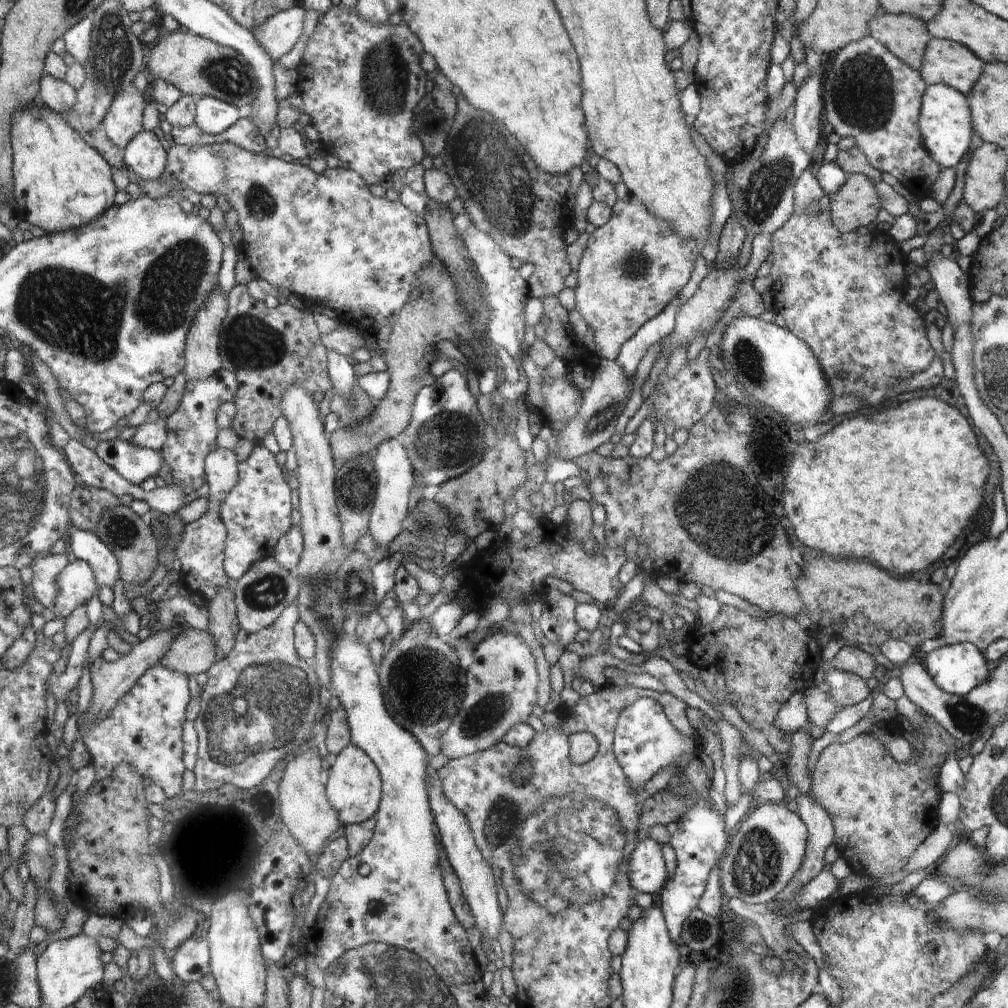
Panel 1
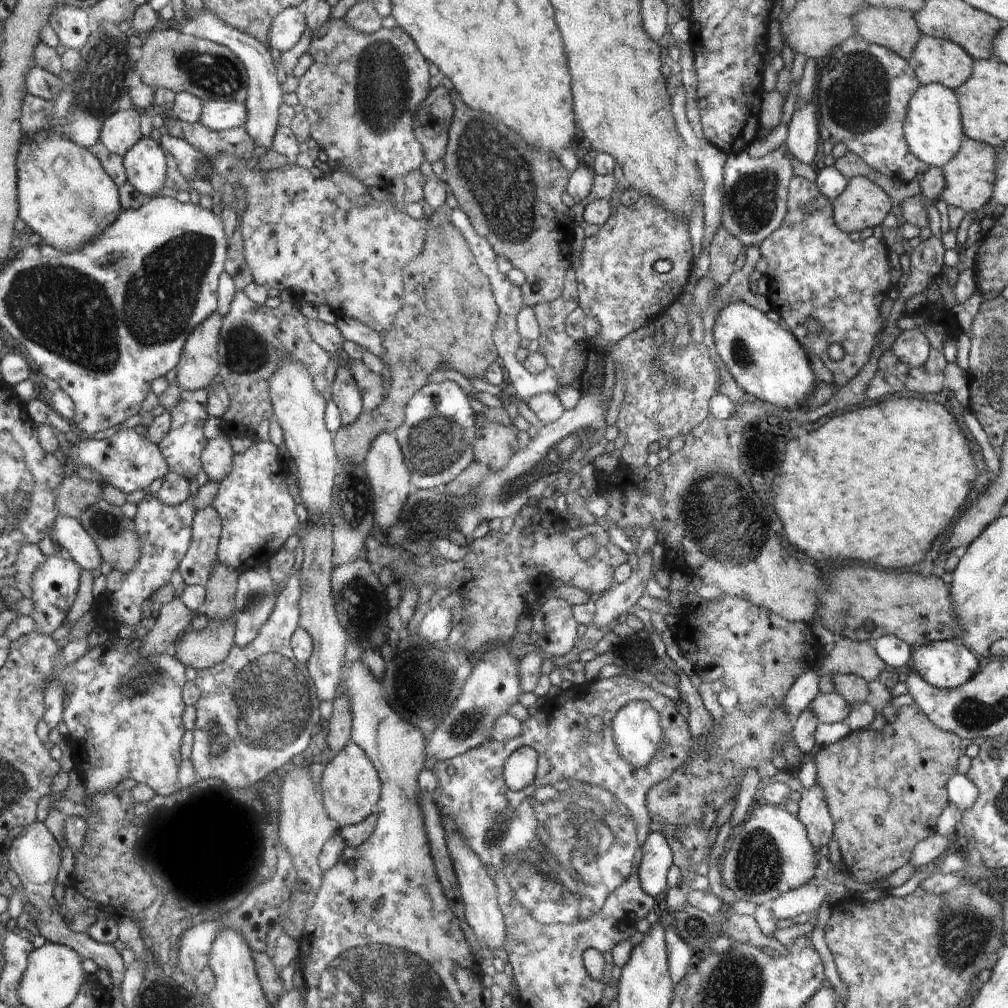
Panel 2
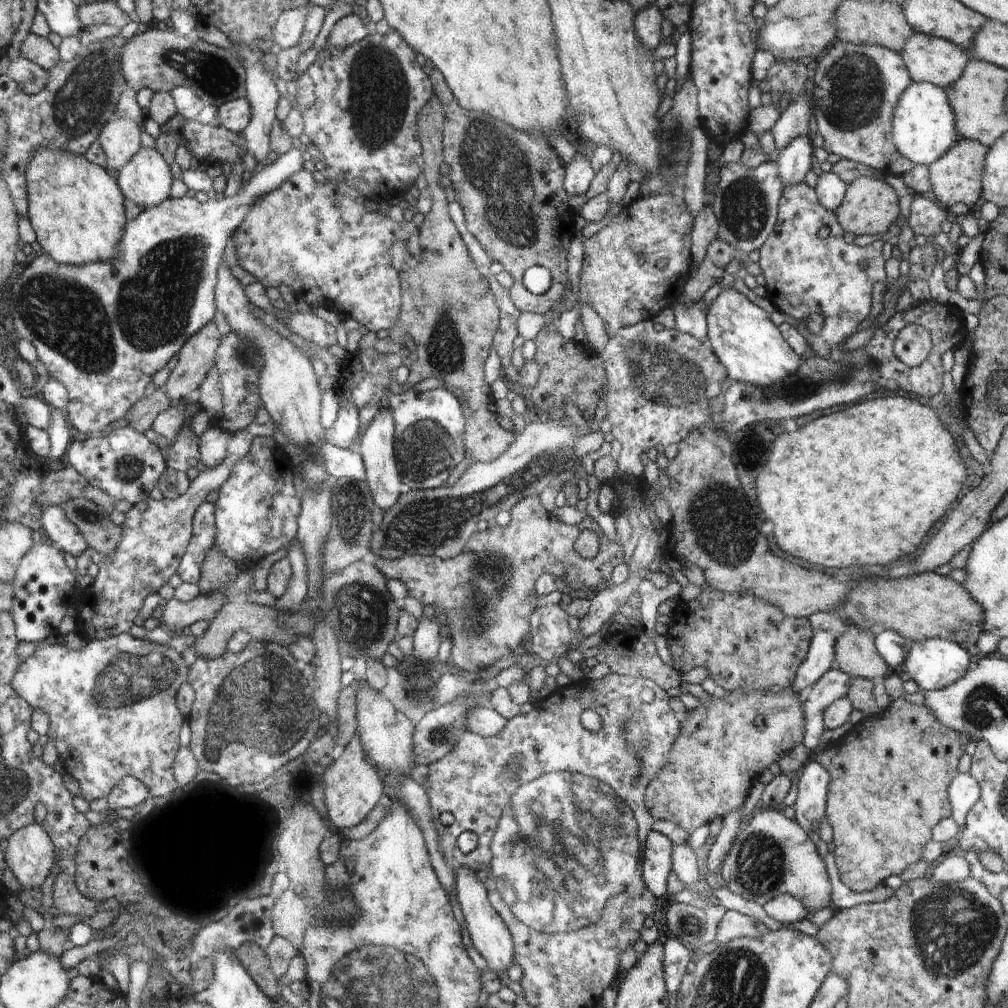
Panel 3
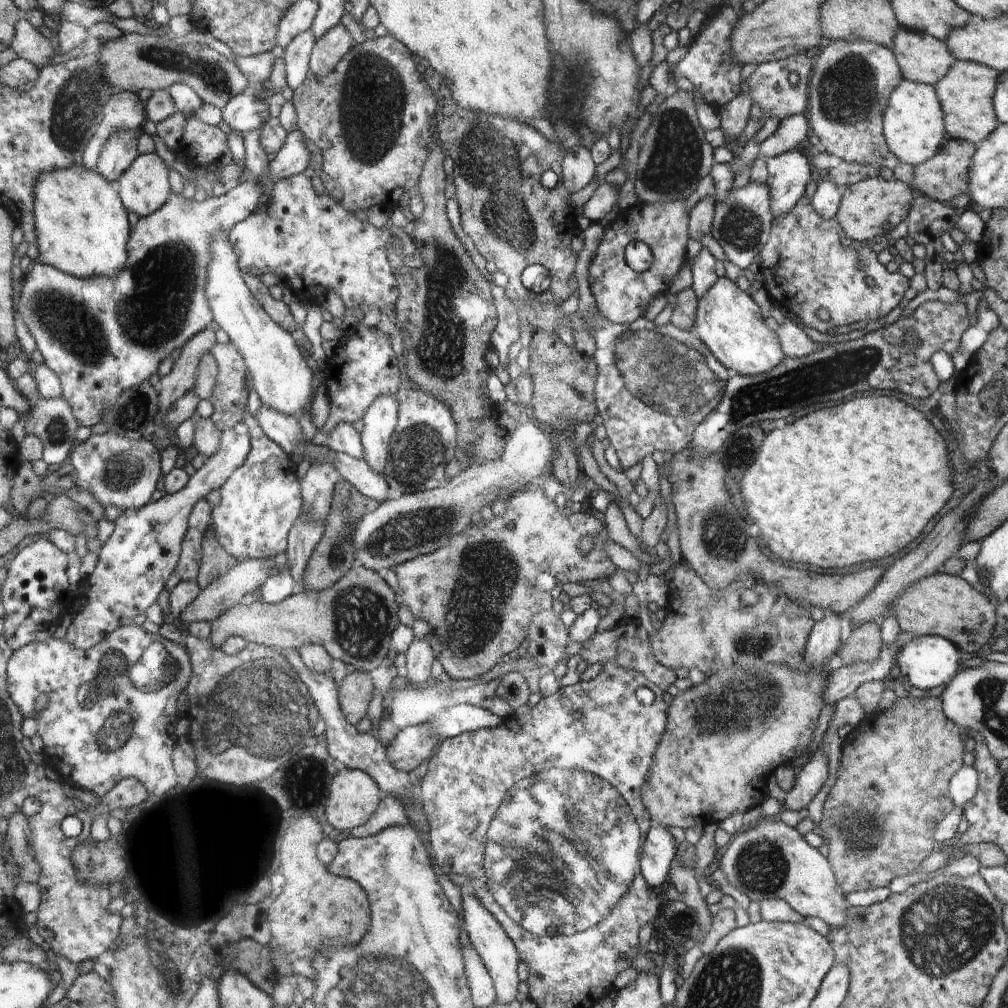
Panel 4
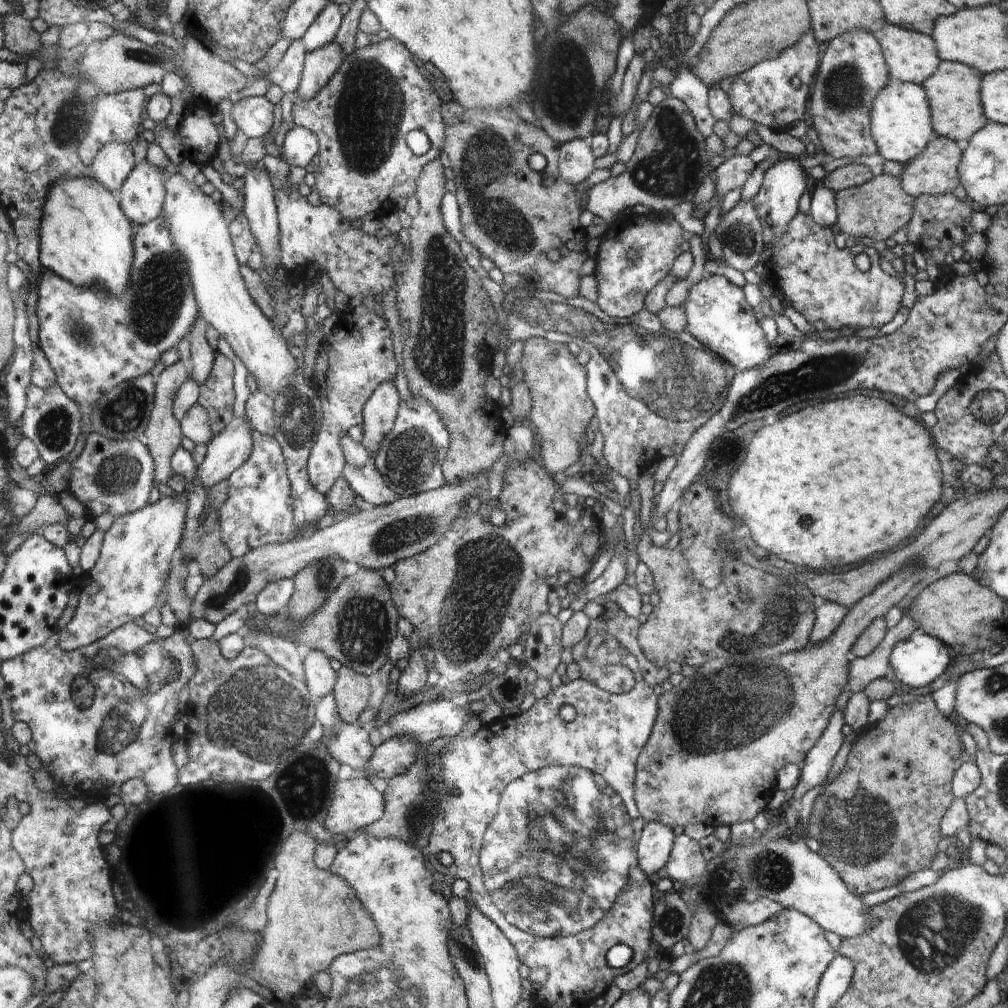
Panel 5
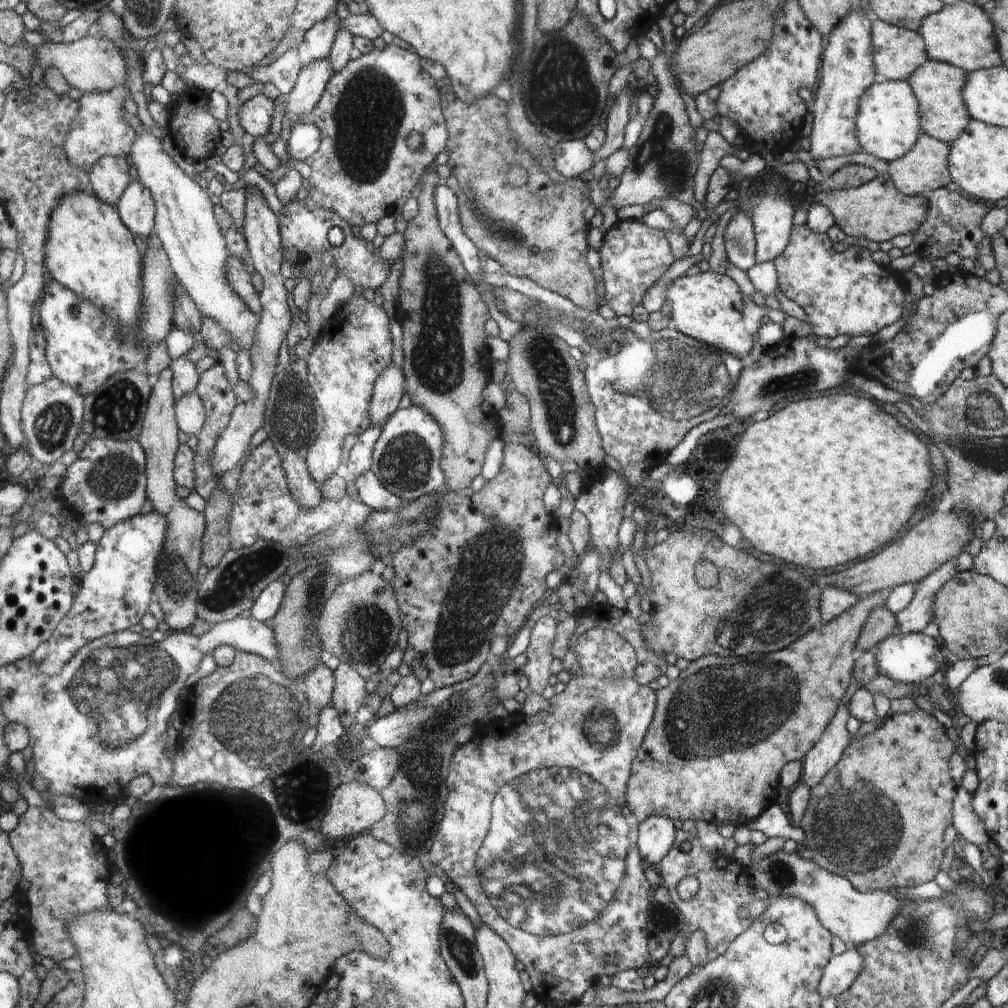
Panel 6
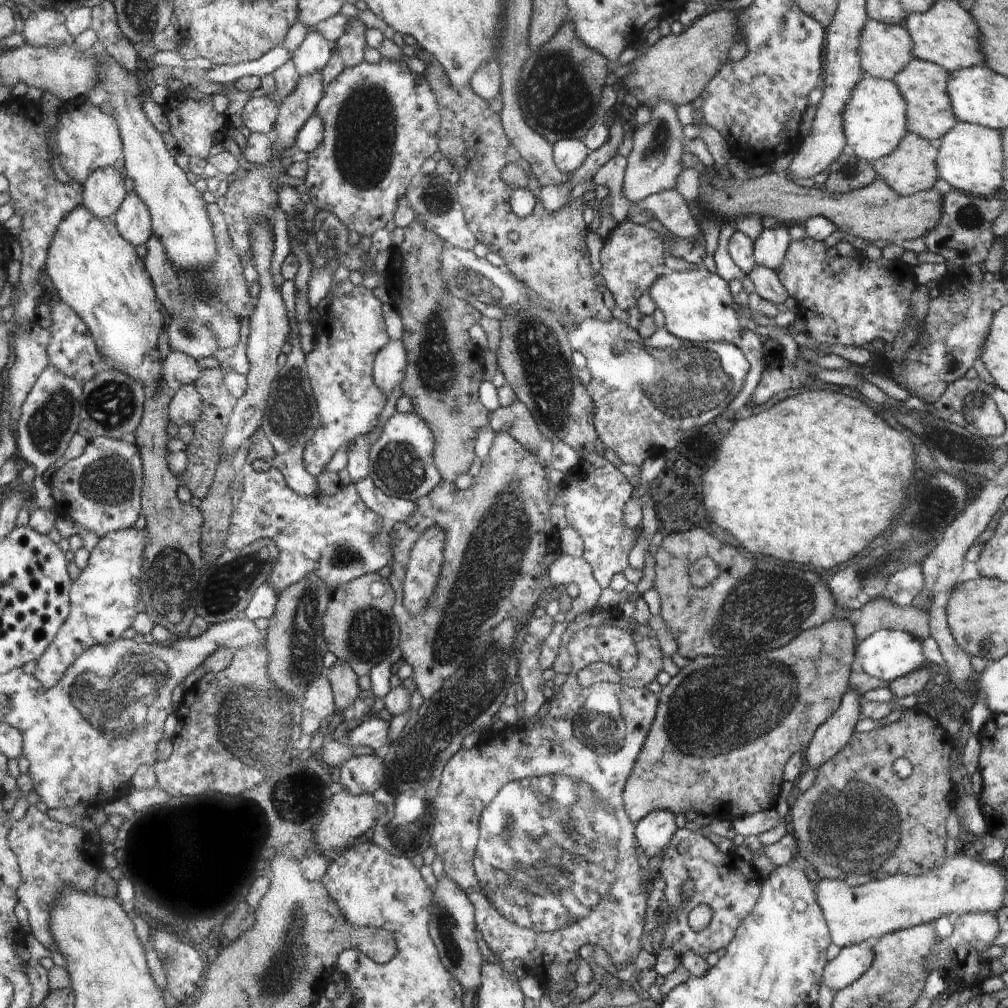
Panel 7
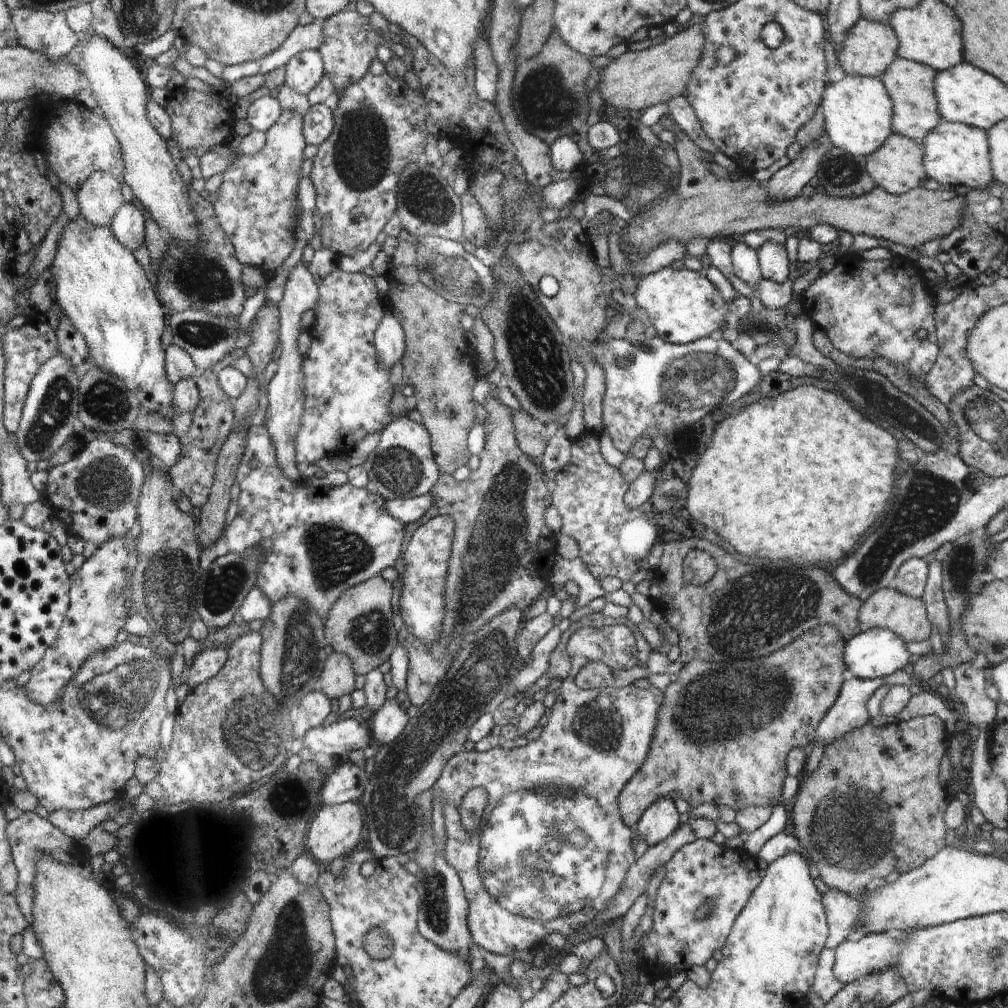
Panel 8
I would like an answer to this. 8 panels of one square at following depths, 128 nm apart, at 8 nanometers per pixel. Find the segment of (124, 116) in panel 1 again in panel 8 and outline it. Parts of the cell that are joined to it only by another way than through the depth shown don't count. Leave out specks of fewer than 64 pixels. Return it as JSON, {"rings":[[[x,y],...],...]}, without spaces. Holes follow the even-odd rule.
{"rings":[[[96,172],[78,194],[81,215],[90,224],[111,228],[124,204],[122,179],[111,173]]]}

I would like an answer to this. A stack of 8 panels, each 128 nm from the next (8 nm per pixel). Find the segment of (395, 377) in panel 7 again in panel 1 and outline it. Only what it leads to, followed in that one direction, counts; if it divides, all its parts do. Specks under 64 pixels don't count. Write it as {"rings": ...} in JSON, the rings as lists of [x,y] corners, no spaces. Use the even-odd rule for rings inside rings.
{"rings":[[[396,439],[381,442],[374,451],[373,459],[379,494],[376,495],[375,508],[370,516],[369,534],[380,546],[379,552],[386,555],[388,544],[402,532],[402,520],[406,520],[406,514],[408,514],[408,498],[414,486],[414,478],[412,478],[412,468],[410,468],[406,450],[402,450],[402,444],[398,444]]]}

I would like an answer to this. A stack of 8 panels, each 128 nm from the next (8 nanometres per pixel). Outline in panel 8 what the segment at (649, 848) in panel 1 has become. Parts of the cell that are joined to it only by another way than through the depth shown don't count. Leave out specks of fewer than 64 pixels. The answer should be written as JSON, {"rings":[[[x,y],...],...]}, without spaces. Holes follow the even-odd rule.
{"rings":[[[664,796],[644,812],[642,819],[636,825],[638,833],[635,839],[646,842],[648,846],[654,846],[663,843],[678,829],[678,810],[674,808],[672,799]]]}

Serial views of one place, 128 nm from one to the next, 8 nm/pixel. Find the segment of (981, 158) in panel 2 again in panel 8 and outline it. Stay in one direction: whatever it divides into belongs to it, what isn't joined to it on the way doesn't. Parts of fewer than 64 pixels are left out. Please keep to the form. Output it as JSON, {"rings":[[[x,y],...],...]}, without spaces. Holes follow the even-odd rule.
{"rings":[[[893,133],[891,137],[886,141],[886,143],[877,152],[872,152],[872,155],[866,156],[866,171],[874,183],[881,188],[887,190],[888,193],[892,195],[902,195],[916,187],[922,187],[924,180],[929,178],[927,175],[926,168],[923,164],[925,161],[925,148],[923,145],[919,145],[912,139],[908,137],[900,136]]]}

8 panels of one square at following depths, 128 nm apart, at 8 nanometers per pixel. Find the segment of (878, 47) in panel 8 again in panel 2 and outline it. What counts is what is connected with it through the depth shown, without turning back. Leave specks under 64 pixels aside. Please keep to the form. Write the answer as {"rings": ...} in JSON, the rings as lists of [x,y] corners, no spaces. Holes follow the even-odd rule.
{"rings":[[[922,35],[910,61],[920,85],[938,83],[952,91],[971,79],[974,58],[954,42]]]}

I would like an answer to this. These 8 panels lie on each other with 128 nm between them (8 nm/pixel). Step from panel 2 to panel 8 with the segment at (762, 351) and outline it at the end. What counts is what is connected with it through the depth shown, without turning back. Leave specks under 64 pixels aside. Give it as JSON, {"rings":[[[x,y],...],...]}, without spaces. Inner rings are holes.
{"rings":[[[670,267],[642,276],[632,299],[638,308],[646,310],[646,316],[656,328],[658,337],[682,345],[718,335],[724,329],[726,312],[729,310],[729,304],[722,300],[718,288],[703,272],[674,270]]]}

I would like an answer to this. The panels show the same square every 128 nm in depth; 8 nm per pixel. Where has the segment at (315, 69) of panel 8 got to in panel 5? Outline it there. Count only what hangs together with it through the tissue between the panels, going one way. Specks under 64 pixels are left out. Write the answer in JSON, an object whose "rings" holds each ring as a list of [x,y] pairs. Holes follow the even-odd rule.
{"rings":[[[334,1],[328,3],[325,10],[311,24],[310,30],[302,38],[307,52],[309,53],[334,41],[342,19],[343,15],[340,13],[338,5]]]}

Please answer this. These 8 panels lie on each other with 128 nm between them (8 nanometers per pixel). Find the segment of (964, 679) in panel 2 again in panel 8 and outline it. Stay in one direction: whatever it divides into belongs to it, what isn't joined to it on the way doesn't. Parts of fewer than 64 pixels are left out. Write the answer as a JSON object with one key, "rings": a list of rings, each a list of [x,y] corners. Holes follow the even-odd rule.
{"rings":[[[875,627],[860,632],[855,638],[848,640],[846,666],[850,677],[863,680],[878,679],[890,676],[900,669],[908,669],[913,656],[904,644],[902,637],[896,636],[886,628]]]}

